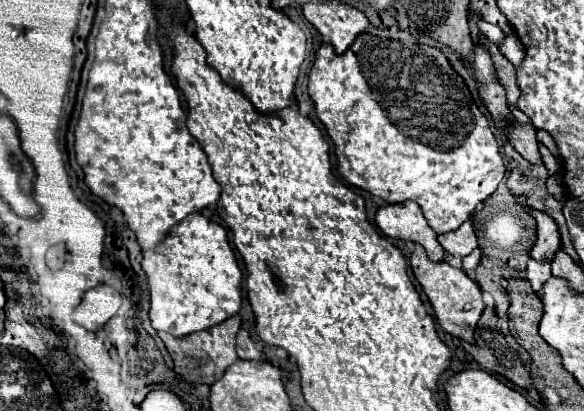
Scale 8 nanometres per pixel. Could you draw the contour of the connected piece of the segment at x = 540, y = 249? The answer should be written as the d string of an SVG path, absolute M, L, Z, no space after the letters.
M521 194L521 196L515 196L515 200L521 206L525 206L529 210L529 214L537 222L537 242L535 242L535 246L531 250L531 258L535 258L535 260L551 260L555 256L555 252L559 250L559 246L561 246L555 220L549 214L541 212L541 210L537 210L533 206L529 206L527 204L527 196Z

